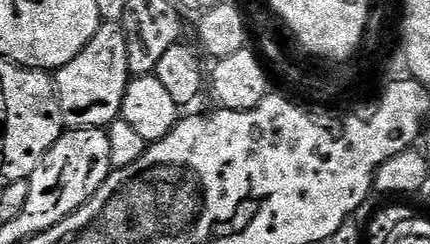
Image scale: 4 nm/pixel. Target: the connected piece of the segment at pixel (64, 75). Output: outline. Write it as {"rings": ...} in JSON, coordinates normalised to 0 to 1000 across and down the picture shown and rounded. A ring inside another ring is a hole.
{"rings":[[[242,86],[226,115],[216,164],[207,164],[207,180],[160,246],[160,262],[126,291],[123,316],[149,520],[228,533],[256,516],[286,463],[291,361],[309,316],[300,279],[300,180],[291,180],[284,102]]]}

